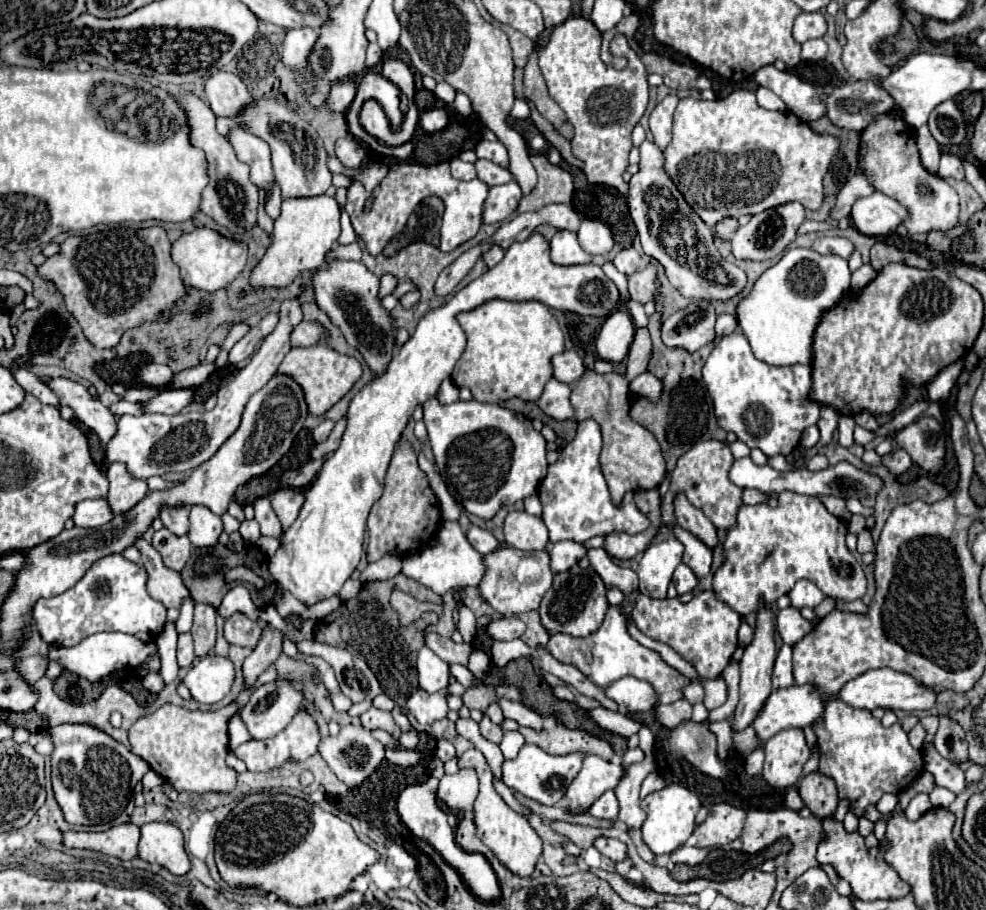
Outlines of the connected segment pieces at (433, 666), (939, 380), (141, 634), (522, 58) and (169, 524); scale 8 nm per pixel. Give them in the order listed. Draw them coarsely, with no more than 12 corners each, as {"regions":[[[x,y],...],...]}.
{"regions":[[[431,648],[417,656],[419,686],[435,694],[449,684],[449,664]],[[959,358],[927,386],[929,400],[949,400],[965,358]],[[99,558],[71,590],[35,604],[49,646],[105,630],[153,642],[167,610],[145,568]],[[491,18],[509,36],[515,66],[523,68],[535,48],[527,36]],[[163,504],[163,526],[177,536],[189,530],[189,506]]]}

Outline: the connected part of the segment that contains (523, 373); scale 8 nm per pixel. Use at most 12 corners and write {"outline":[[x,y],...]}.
{"outline":[[545,304],[459,312],[451,374],[477,402],[539,400],[565,350]]}

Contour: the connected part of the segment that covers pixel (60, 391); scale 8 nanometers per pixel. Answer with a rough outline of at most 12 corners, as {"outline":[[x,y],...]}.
{"outline":[[63,376],[47,386],[103,444],[117,428],[115,416],[87,386]]}

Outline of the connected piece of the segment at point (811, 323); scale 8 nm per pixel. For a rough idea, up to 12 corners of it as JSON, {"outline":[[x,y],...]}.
{"outline":[[795,248],[737,304],[755,358],[809,364],[845,258]]}

